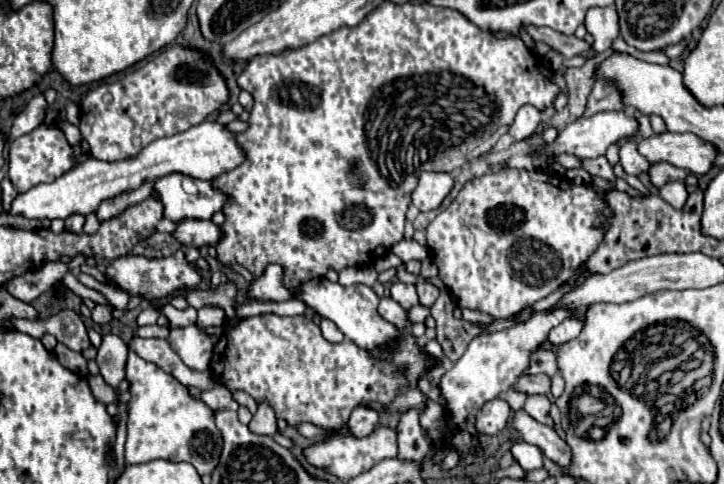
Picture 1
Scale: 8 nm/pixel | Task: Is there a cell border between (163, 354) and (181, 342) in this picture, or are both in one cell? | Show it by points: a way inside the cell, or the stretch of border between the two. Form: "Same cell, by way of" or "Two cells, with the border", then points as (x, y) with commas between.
Two cells, with the border (168, 339), (168, 344), (170, 344), (172, 350), (180, 356), (182, 362), (188, 368), (201, 372), (210, 372)

